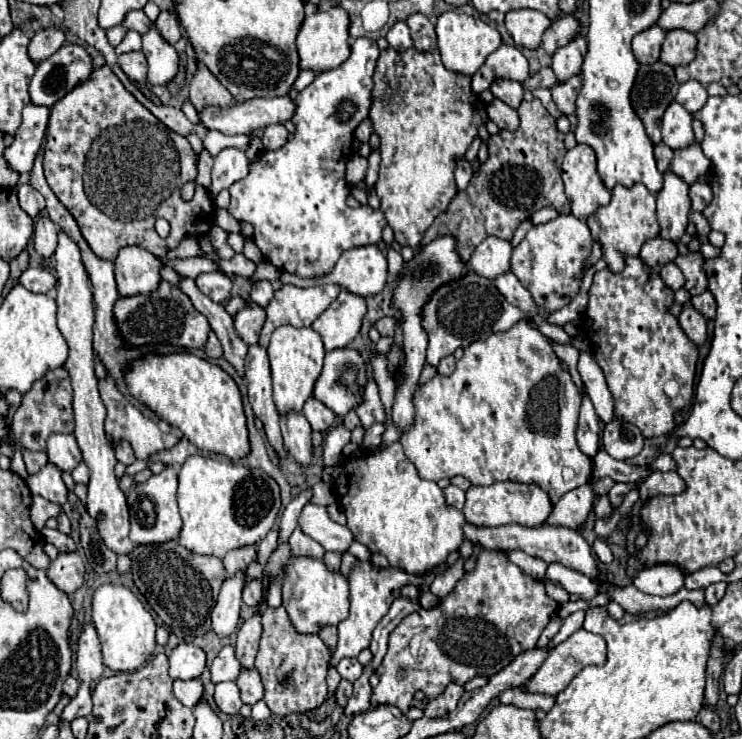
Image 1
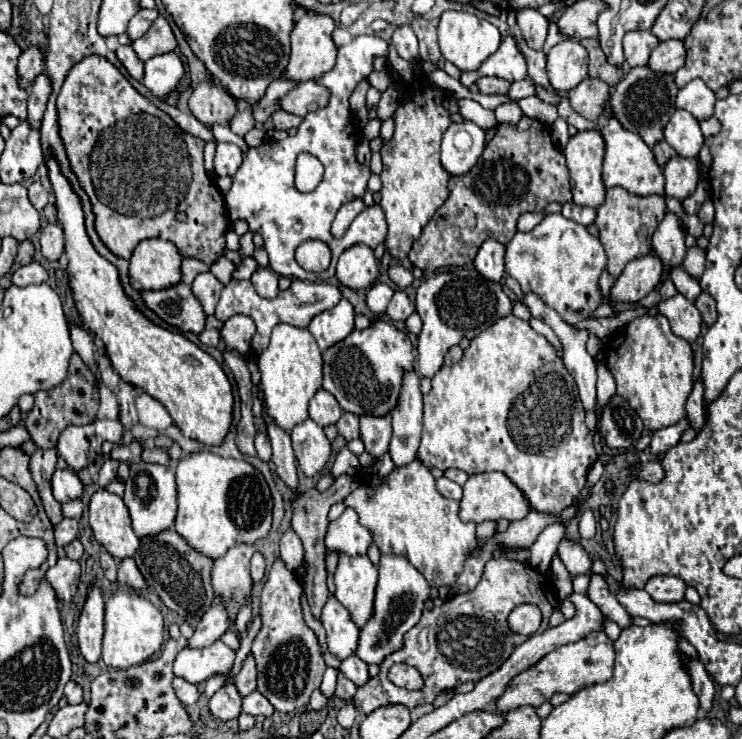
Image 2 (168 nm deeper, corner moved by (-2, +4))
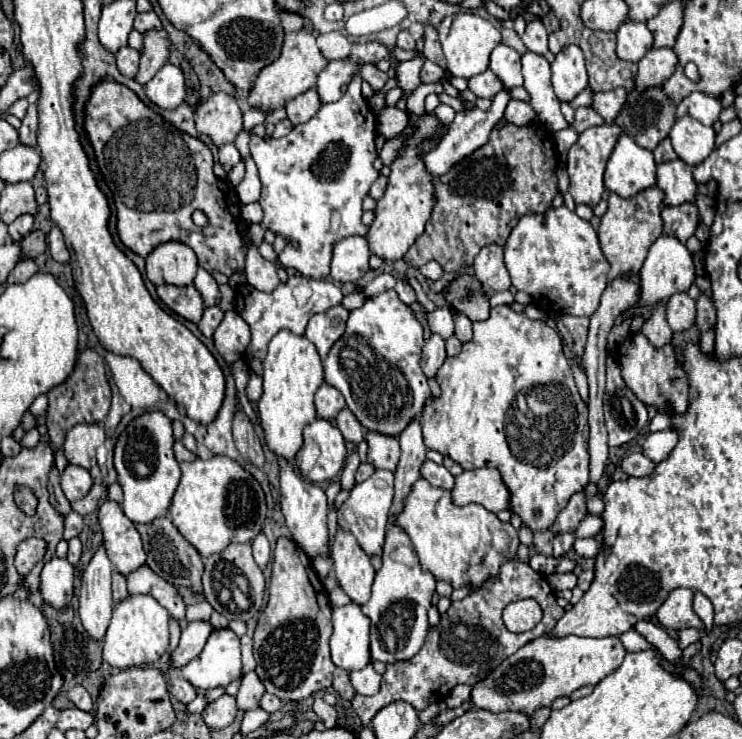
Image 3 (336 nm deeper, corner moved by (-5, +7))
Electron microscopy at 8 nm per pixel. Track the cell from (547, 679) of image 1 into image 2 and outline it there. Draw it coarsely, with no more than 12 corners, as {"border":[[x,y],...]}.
{"border":[[605,632],[565,644],[513,676],[501,714],[539,708],[613,676]]}

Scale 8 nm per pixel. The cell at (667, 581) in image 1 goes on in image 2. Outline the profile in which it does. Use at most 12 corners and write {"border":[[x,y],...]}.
{"border":[[655,576],[645,592],[655,602],[681,602],[685,582]]}

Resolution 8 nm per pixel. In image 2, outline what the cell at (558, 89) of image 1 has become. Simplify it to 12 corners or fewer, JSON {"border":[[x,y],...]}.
{"border":[[585,78],[569,94],[571,106],[597,120],[609,102],[609,84]]}

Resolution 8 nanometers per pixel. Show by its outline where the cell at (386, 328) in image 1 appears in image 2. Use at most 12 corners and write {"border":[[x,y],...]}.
{"border":[[395,290],[387,316],[407,320],[415,304],[403,290]]}

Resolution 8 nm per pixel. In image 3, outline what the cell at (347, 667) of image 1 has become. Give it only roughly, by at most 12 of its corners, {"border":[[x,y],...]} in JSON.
{"border":[[372,665],[350,671],[356,693],[376,695],[382,677]]}

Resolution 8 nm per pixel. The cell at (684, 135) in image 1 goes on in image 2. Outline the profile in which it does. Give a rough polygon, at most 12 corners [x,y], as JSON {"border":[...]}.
{"border":[[677,110],[665,140],[683,158],[697,158],[705,142],[699,122]]}

